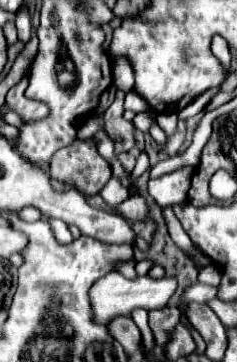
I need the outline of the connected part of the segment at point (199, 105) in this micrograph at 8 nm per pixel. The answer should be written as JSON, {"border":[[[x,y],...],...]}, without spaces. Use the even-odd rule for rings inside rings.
{"border":[[[209,90],[205,94],[201,94],[199,98],[195,98],[195,102],[191,102],[191,106],[183,108],[179,114],[199,114],[199,112],[205,110],[205,106],[211,102],[211,98],[213,98],[213,90]]]}

